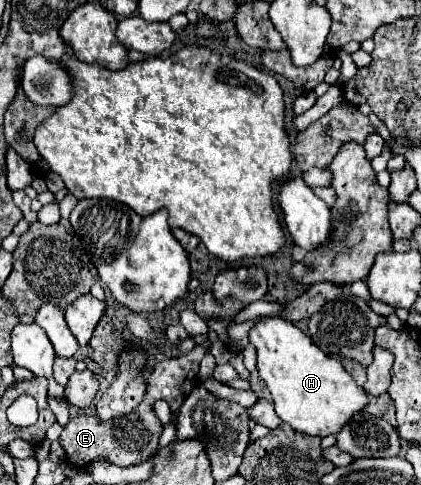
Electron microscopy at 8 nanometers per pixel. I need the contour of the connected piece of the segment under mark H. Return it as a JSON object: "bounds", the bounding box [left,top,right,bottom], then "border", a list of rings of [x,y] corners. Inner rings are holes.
{"bounds":[249,317,369,435],"border":[[[265,317],[255,323],[255,327],[249,331],[249,343],[257,351],[257,371],[259,377],[265,381],[265,385],[271,391],[273,405],[281,421],[289,423],[295,431],[307,433],[307,435],[335,435],[353,413],[363,411],[369,403],[367,393],[357,387],[353,377],[343,369],[343,365],[335,359],[329,359],[311,339],[307,333],[303,333],[295,323],[285,323],[285,319],[279,317]]]}

